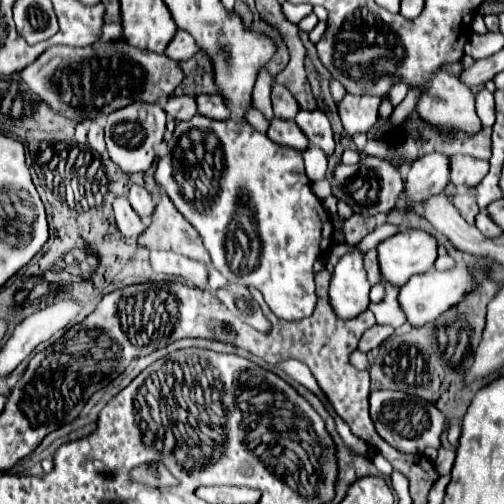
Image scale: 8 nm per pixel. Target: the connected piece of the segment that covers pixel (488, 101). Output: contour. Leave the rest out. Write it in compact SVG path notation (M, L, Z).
M481 89L475 97L475 109L477 115L481 119L481 123L485 127L491 127L495 123L495 101L493 101L493 93L487 89Z

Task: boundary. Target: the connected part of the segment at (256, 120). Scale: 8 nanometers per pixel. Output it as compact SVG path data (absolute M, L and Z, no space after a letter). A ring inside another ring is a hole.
M255 109L247 111L247 123L251 123L259 133L265 133L267 127L269 127L269 121L259 111L255 111Z

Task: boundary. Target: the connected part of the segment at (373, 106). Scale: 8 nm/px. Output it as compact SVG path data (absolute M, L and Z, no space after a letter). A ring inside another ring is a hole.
M347 93L343 101L337 103L339 117L349 135L367 133L377 121L377 107L383 101L383 95L351 95Z

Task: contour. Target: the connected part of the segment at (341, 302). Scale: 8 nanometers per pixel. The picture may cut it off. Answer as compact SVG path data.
M351 251L339 259L329 283L329 303L343 321L355 319L369 307L369 281L363 269L363 253Z

